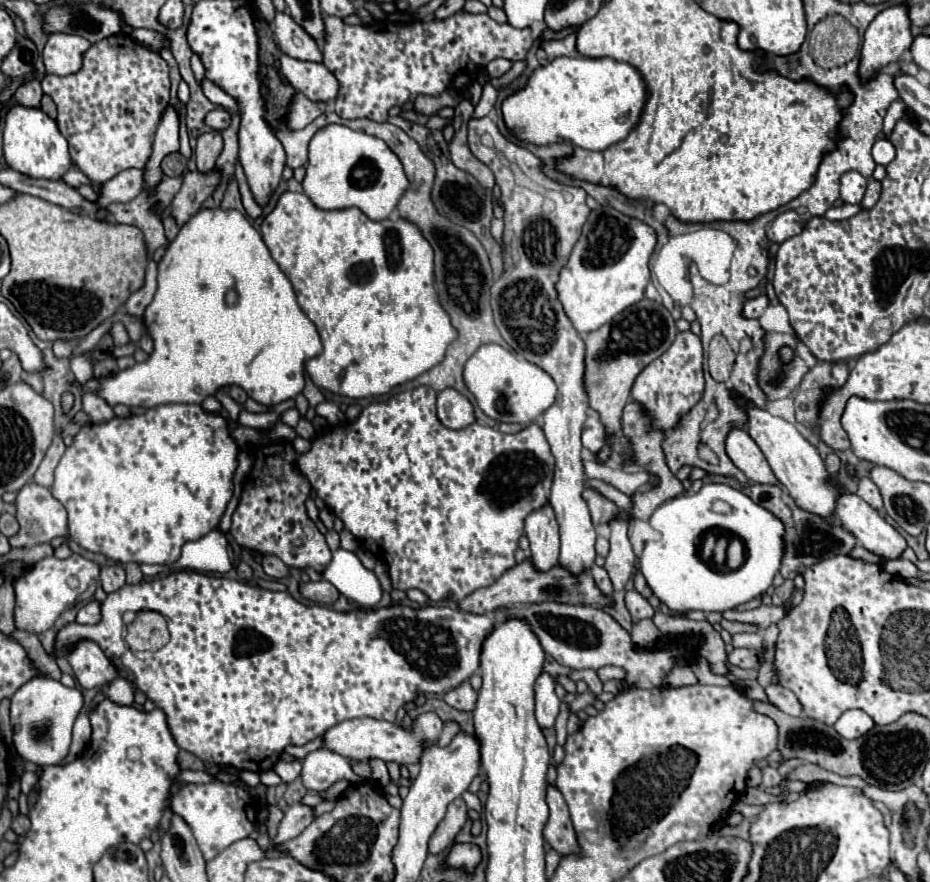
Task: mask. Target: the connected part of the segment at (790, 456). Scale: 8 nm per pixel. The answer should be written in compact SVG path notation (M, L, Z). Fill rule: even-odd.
M745 402L745 414L747 414L747 432L755 440L755 444L765 454L771 470L775 472L777 480L787 488L787 492L795 498L799 508L815 512L819 516L829 516L835 510L835 500L839 496L835 484L829 480L825 464L821 456L817 454L817 448L801 436L801 432L789 424L787 420L779 416L771 416L767 410L757 408L751 402Z

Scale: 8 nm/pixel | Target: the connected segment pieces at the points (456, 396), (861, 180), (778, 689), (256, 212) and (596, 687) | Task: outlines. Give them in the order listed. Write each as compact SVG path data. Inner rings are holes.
M445 388L437 394L437 416L447 428L459 430L475 422L473 404L455 388Z
M845 172L841 176L841 198L847 204L859 204L863 200L867 188L867 178L859 172Z
M771 684L771 686L765 688L765 692L769 696L769 702L775 704L785 714L789 714L789 716L801 716L803 714L803 706L801 706L801 702L797 700L797 696L791 690L787 690L787 688L779 686L779 684Z
M239 162L235 166L235 179L239 185L242 204L250 218L256 219L262 215L262 208L255 202L247 184L244 170Z
M573 670L571 674L569 674L569 678L571 680L583 680L587 683L588 687L591 688L591 692L593 694L601 694L601 680L597 678L597 674L593 672L593 670Z

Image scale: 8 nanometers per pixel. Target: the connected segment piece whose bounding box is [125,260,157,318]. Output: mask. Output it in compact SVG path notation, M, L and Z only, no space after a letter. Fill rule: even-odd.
M149 260L147 264L147 274L145 274L145 284L133 292L125 304L125 310L129 314L135 314L137 318L143 316L143 308L153 300L153 294L155 294L155 288L157 288L157 262Z

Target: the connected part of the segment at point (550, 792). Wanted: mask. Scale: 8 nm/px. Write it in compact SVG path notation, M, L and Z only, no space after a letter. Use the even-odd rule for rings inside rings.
M547 786L545 802L549 806L549 820L543 828L545 840L551 844L553 850L557 850L561 856L569 852L577 852L577 838L571 828L571 818L567 812L567 804L563 800L563 794L555 786Z

